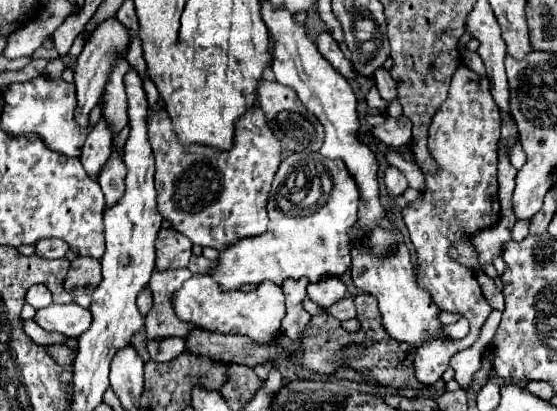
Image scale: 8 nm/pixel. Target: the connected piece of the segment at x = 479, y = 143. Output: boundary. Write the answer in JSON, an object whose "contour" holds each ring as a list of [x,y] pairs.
{"contour":[[[462,65],[452,77],[448,99],[440,105],[430,125],[428,147],[440,165],[440,173],[426,175],[426,189],[422,199],[402,209],[404,223],[410,231],[410,239],[418,255],[418,285],[430,293],[442,311],[460,313],[470,319],[470,333],[464,339],[434,339],[416,349],[414,373],[416,379],[424,385],[434,385],[448,369],[450,357],[456,351],[470,347],[480,337],[480,327],[492,313],[492,307],[482,297],[482,289],[474,273],[454,263],[446,251],[456,239],[468,239],[476,231],[496,225],[500,219],[496,183],[500,127],[502,117],[490,95],[488,79]]]}

